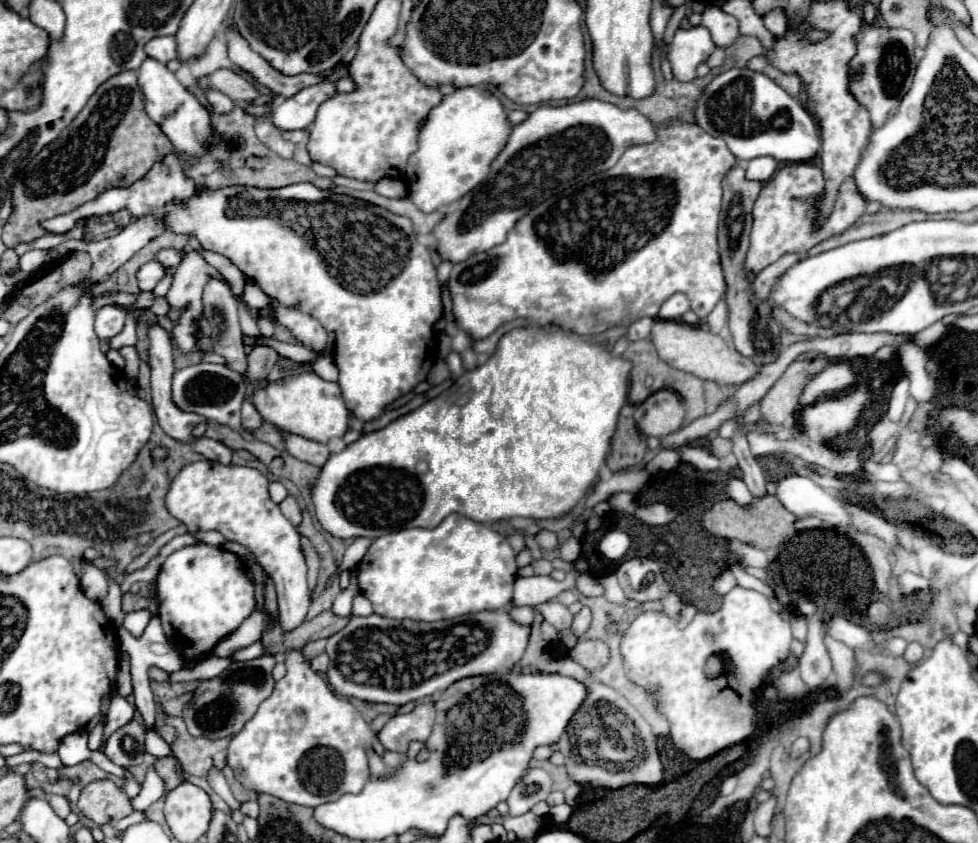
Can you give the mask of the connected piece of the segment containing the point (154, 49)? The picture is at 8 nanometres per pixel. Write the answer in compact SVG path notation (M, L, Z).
M156 37L156 39L150 39L146 43L146 53L152 59L168 63L168 61L172 61L172 59L178 57L176 39L174 37Z

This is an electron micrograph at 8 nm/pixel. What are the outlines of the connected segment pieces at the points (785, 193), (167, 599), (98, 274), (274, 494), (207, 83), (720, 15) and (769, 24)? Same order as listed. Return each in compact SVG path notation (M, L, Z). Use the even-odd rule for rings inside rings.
M800 161L792 165L780 167L774 177L762 187L752 217L752 233L750 233L750 249L746 253L744 269L750 275L760 273L770 263L778 261L786 253L802 253L806 255L814 245L834 235L842 235L850 225L854 225L866 211L866 201L856 191L854 177L848 177L834 201L832 213L828 215L826 223L816 227L816 219L820 215L820 203L824 197L824 171L814 161Z
M196 543L182 547L174 551L160 567L158 579L156 579L156 601L158 601L158 619L164 625L168 641L180 651L186 663L200 661L208 657L214 647L234 633L256 609L254 599L254 583L248 577L248 571L242 563L242 559L224 547L212 547L206 543Z
M136 219L114 237L102 241L82 241L80 245L92 257L92 269L86 283L108 281L120 265L164 231L164 223L156 223L156 219Z
M272 481L272 483L270 483L270 497L272 497L274 503L282 503L282 501L288 497L288 491L286 491L286 487L284 487L282 483Z
M220 69L210 75L206 75L204 81L200 81L200 87L204 89L216 89L224 95L228 95L232 101L250 101L258 97L258 91L240 75L236 75L230 69Z
M706 7L704 13L702 13L702 27L706 27L712 35L712 41L718 45L718 47L728 47L736 41L736 37L740 35L738 33L738 21L724 13L720 7Z
M776 7L776 9L770 9L768 13L764 13L764 25L776 37L784 35L786 23L788 23L788 17L786 17L786 11L782 7Z

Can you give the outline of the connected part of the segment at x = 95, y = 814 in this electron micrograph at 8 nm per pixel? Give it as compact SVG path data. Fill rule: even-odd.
M108 779L88 783L80 793L78 809L86 819L94 821L96 825L118 821L134 813L132 799L124 793L124 789Z

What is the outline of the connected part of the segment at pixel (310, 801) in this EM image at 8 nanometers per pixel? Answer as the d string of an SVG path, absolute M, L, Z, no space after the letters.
M286 651L284 663L288 669L286 675L276 681L272 695L260 705L252 721L248 721L248 727L230 741L226 765L234 771L236 781L246 789L268 793L294 805L316 807L338 799L344 793L358 793L364 787L364 779L370 779L366 749L372 747L374 733L354 705L348 699L340 699L312 669L310 659L306 659L302 651Z

